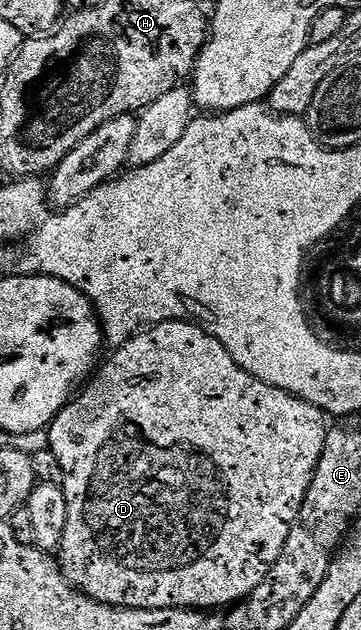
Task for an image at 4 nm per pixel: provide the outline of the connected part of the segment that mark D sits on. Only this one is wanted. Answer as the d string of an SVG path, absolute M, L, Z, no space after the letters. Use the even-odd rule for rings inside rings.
M194 321L156 323L138 335L132 335L114 354L104 367L102 364L90 376L89 382L71 402L59 410L59 416L49 428L51 451L63 470L61 486L67 502L67 520L61 544L62 574L72 588L109 607L126 607L133 611L170 607L230 608L240 599L252 595L264 583L283 551L323 451L324 416L318 407L312 407L294 395L278 391L245 373L235 364L233 357L229 357L225 348Z

